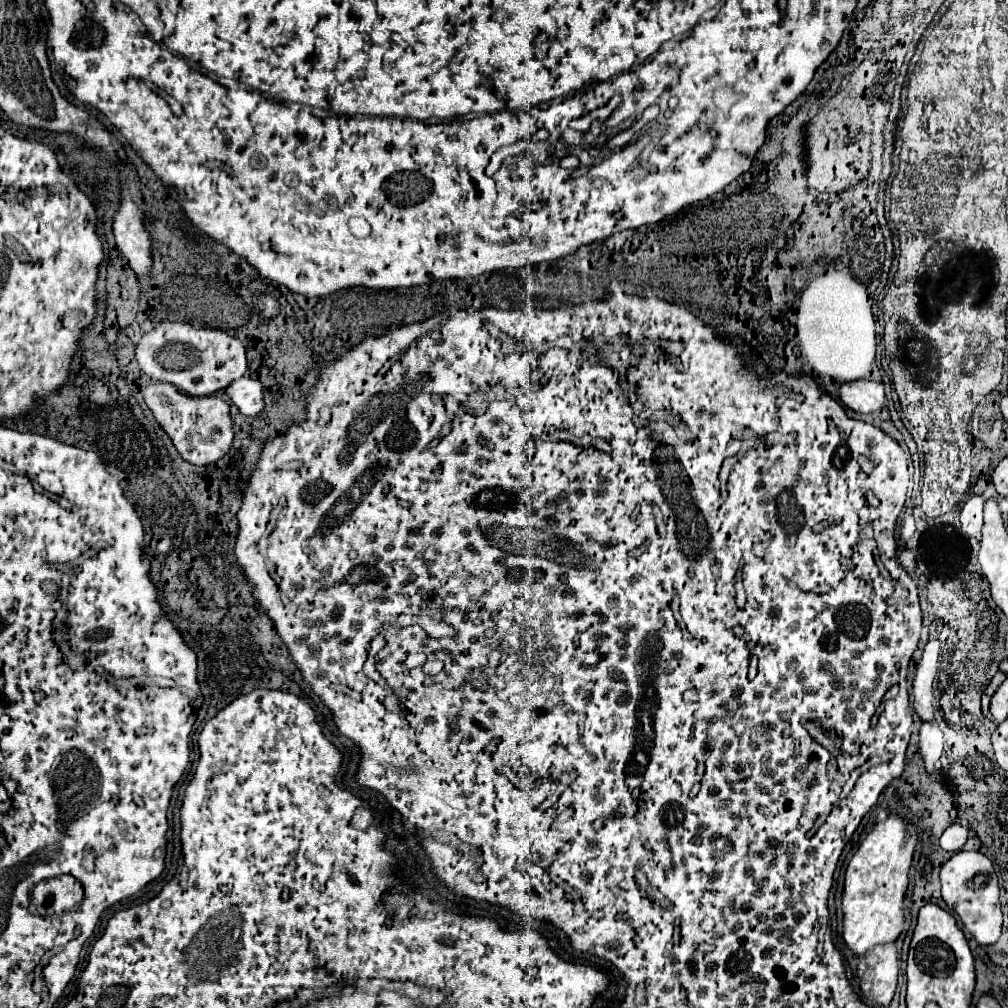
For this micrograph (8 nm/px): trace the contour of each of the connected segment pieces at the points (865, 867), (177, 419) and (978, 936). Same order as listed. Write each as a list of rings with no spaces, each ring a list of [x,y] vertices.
[[[897,815],[873,827],[849,861],[843,887],[843,939],[855,957],[871,947],[897,941],[903,931],[903,897],[909,885],[909,867],[915,853],[917,833]]]
[[[153,383],[143,393],[145,405],[159,421],[161,429],[173,441],[179,455],[193,465],[209,465],[221,459],[233,443],[233,421],[229,405],[219,397],[189,397],[177,391],[171,383]]]
[[[957,851],[941,867],[941,895],[945,903],[961,917],[965,929],[981,945],[991,945],[1001,935],[1001,903],[999,903],[999,885],[993,863],[979,851]]]

